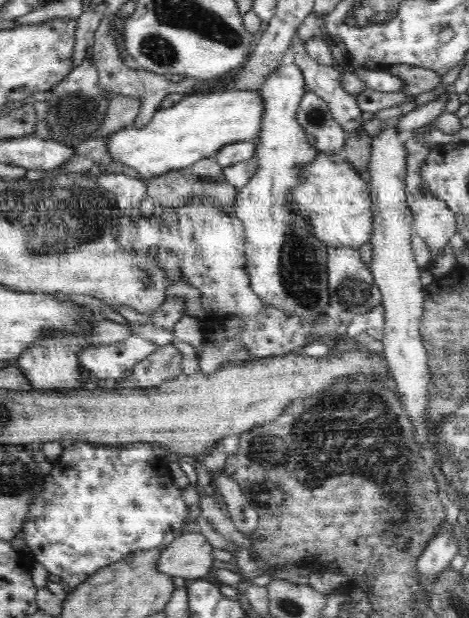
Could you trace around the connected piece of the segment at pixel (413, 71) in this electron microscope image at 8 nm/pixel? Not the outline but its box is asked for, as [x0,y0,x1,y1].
[386,65,441,96]

